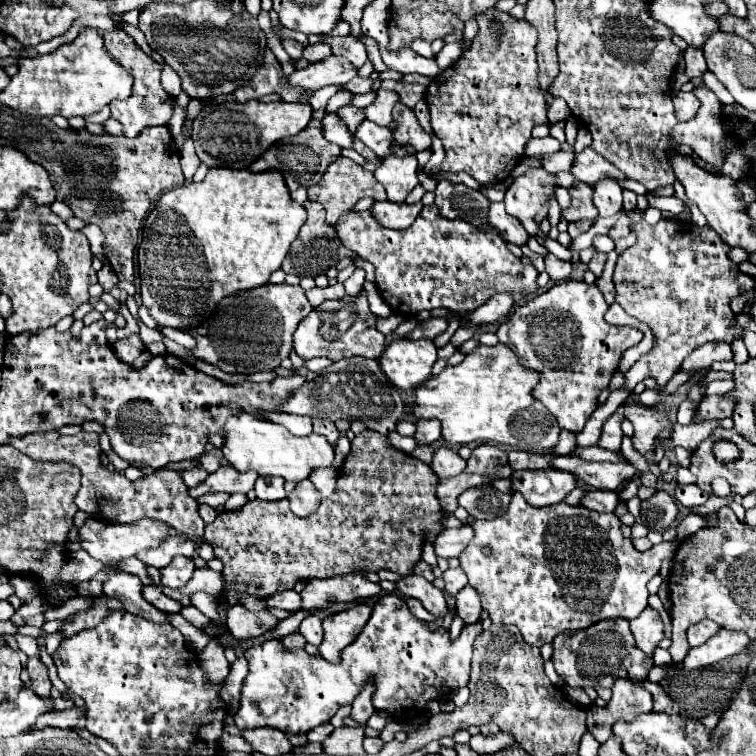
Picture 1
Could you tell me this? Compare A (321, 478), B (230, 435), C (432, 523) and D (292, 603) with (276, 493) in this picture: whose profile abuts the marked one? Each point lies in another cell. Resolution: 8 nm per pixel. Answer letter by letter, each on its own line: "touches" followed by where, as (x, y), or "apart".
A: apart
B: touches (273, 475)
C: touches (270, 500)
D: apart

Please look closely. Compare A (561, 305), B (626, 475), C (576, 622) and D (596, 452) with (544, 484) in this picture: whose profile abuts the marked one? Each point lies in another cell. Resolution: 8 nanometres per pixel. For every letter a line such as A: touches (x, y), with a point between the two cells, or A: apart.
A: apart
B: touches (565, 471)
C: touches (534, 505)
D: apart

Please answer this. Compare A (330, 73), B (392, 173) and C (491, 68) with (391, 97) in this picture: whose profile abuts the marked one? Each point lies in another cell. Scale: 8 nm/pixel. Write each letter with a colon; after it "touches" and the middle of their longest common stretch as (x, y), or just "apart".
A: apart
B: apart
C: apart

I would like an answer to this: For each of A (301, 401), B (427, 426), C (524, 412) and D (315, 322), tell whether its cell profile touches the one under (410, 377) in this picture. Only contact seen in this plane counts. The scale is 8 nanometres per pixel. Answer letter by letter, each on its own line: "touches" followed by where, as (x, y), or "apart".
A: touches (387, 376)
B: apart
C: touches (422, 381)
D: touches (383, 351)

